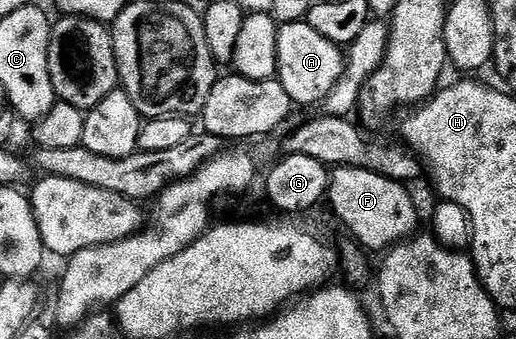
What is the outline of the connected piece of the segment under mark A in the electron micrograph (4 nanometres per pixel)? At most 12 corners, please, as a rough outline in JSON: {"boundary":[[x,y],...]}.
{"boundary":[[308,21],[277,28],[276,79],[298,108],[324,104],[346,52]]}

